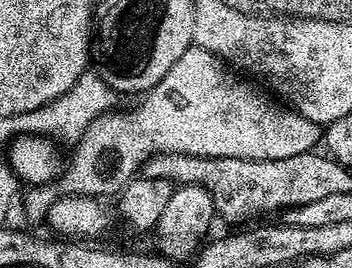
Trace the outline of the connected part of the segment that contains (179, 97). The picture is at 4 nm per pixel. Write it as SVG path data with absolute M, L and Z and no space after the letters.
M193 45L190 49L186 49L186 53L182 53L182 57L178 57L177 63L171 67L170 73L166 73L166 77L162 77L162 81L158 81L158 85L154 85L151 89L149 89L149 91L143 92L141 99L144 100L142 100L137 107L132 107L129 111L120 111L121 109L107 111L102 117L95 119L86 128L86 130L80 134L80 138L75 140L74 143L74 147L76 147L76 149L72 153L72 160L70 160L69 163L67 160L66 166L63 168L63 171L60 173L59 177L53 179L51 183L38 183L29 186L27 190L23 192L22 203L24 199L25 217L32 223L43 224L45 220L47 220L48 209L52 206L52 202L56 199L61 199L64 195L98 195L101 197L115 196L127 187L128 182L131 179L137 178L138 172L141 168L143 168L144 162L146 162L147 159L152 158L154 155L193 155L194 157L202 157L203 159L238 157L239 159L253 159L254 161L278 161L282 157L298 157L298 153L316 151L318 144L322 139L321 124L310 121L310 117L302 117L302 113L298 113L292 107L285 105L279 98L265 93L259 86L257 86L258 88L251 87L247 81L249 82L247 78L241 77L237 74L233 68L229 67L224 60L220 59L214 53L210 53L206 49L202 49L201 47L197 47L195 45Z

